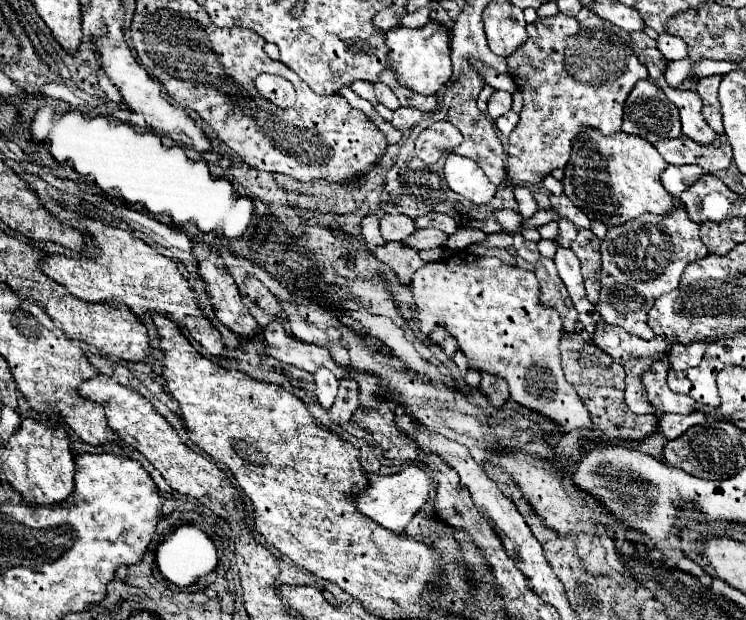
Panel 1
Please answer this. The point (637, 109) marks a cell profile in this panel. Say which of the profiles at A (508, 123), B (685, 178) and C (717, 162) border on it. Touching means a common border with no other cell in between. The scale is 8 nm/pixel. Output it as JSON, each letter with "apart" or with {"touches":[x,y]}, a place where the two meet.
{"A":"apart","B":"apart","C":{"touches":[666,139]}}

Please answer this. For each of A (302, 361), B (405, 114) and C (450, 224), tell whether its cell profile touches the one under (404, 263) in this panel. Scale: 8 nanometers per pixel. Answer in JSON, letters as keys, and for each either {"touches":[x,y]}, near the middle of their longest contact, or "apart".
{"A":"apart","B":"apart","C":"apart"}

